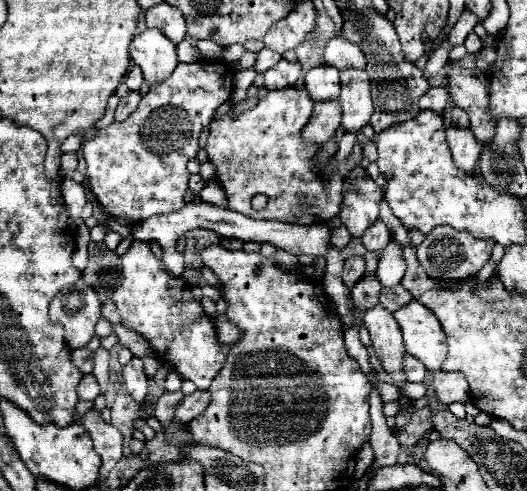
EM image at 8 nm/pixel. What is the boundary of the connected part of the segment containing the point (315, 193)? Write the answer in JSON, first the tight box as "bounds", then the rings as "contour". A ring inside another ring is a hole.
{"bounds":[206,87,362,225],"contour":[[[286,87],[270,91],[264,99],[258,101],[256,107],[240,115],[230,111],[212,121],[206,151],[210,161],[216,163],[216,179],[228,195],[228,209],[254,219],[276,219],[298,225],[312,225],[338,215],[342,201],[342,181],[360,163],[362,145],[356,143],[348,161],[342,163],[340,169],[332,171],[334,179],[322,183],[318,173],[324,171],[324,165],[314,165],[312,161],[318,147],[300,139],[302,125],[308,123],[312,107],[314,103],[306,91]],[[322,185],[326,185],[326,191],[322,191]],[[258,193],[268,197],[266,207],[260,211],[252,209],[250,203]]]}

